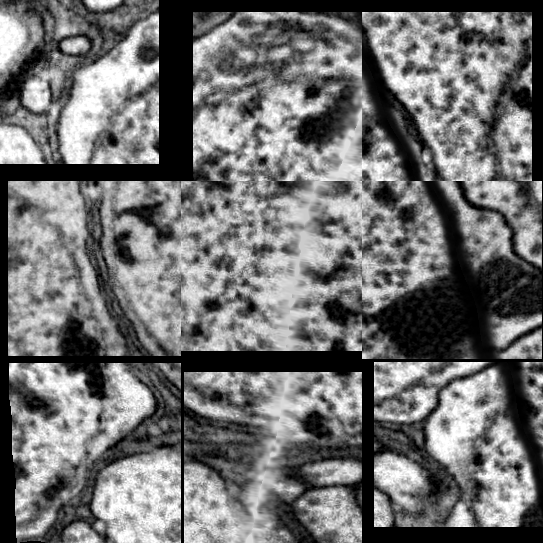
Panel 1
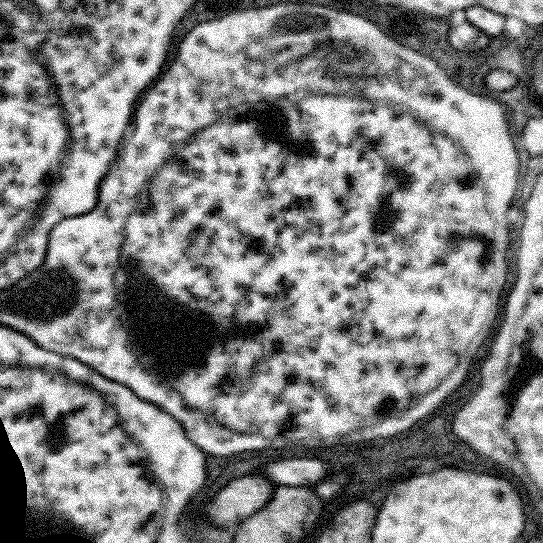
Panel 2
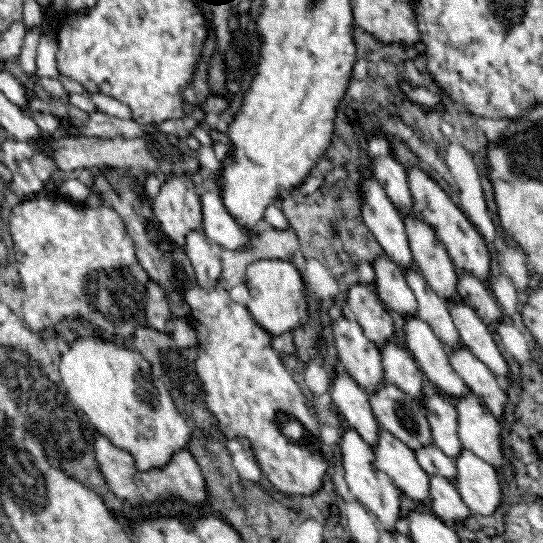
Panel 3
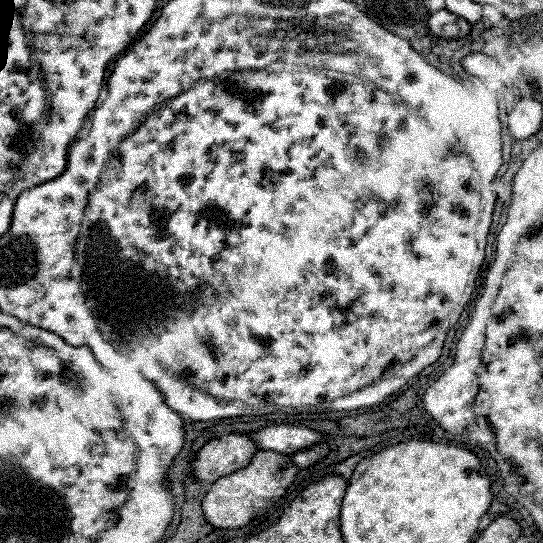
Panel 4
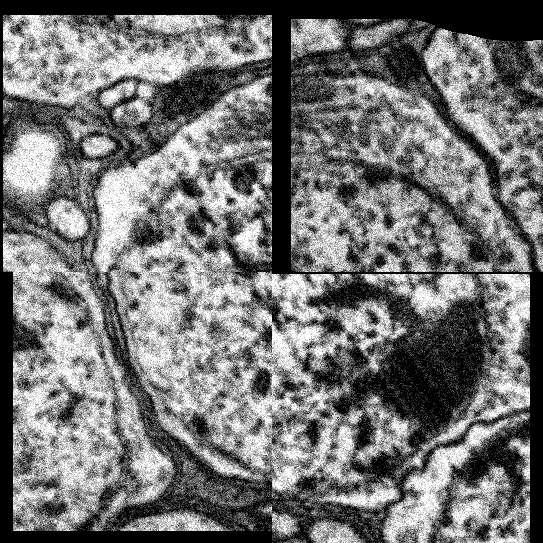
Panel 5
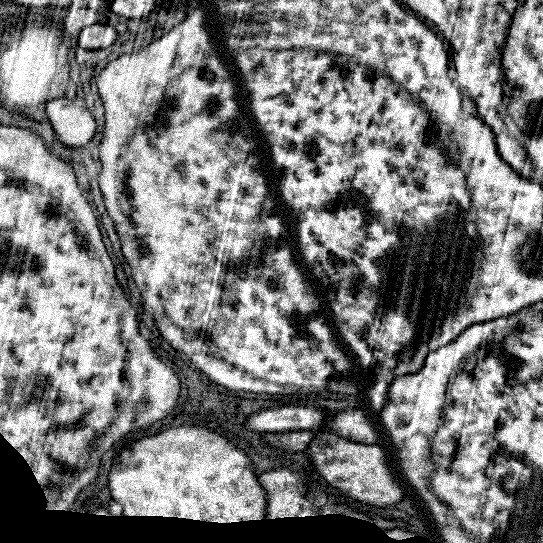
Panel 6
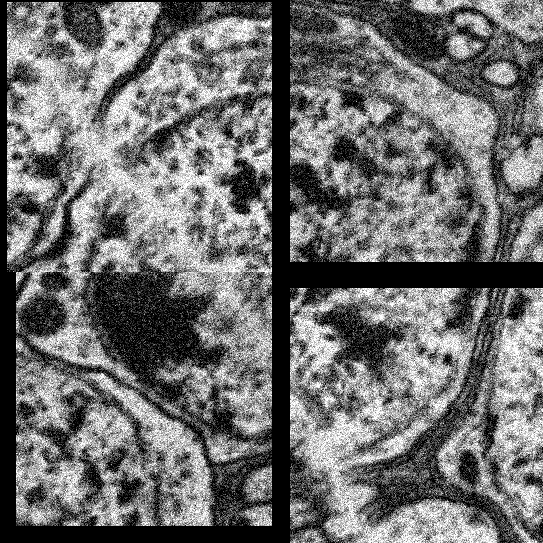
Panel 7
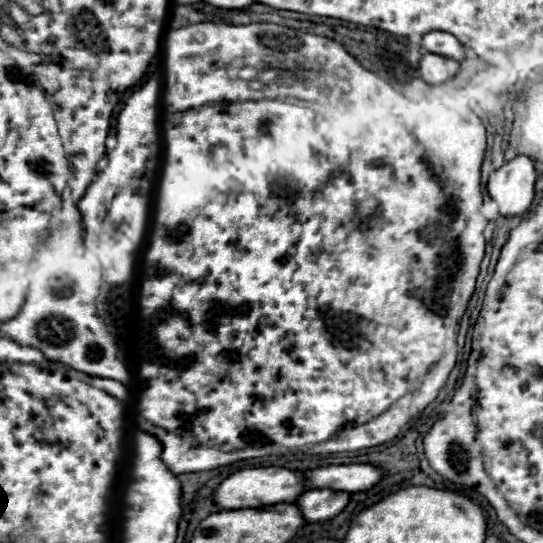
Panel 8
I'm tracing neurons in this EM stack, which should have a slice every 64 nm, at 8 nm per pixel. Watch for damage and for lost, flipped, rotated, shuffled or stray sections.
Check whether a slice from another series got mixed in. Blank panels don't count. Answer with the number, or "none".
3

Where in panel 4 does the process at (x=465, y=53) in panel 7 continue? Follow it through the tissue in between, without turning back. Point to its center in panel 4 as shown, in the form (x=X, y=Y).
(x=445, y=24)

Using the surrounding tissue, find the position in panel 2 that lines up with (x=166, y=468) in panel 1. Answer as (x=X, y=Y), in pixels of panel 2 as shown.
(x=447, y=488)

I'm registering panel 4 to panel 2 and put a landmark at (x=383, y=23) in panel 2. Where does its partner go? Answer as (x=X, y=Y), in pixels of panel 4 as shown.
(x=359, y=2)

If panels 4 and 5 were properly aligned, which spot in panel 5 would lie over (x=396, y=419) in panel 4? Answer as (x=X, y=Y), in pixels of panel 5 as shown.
(x=202, y=488)

